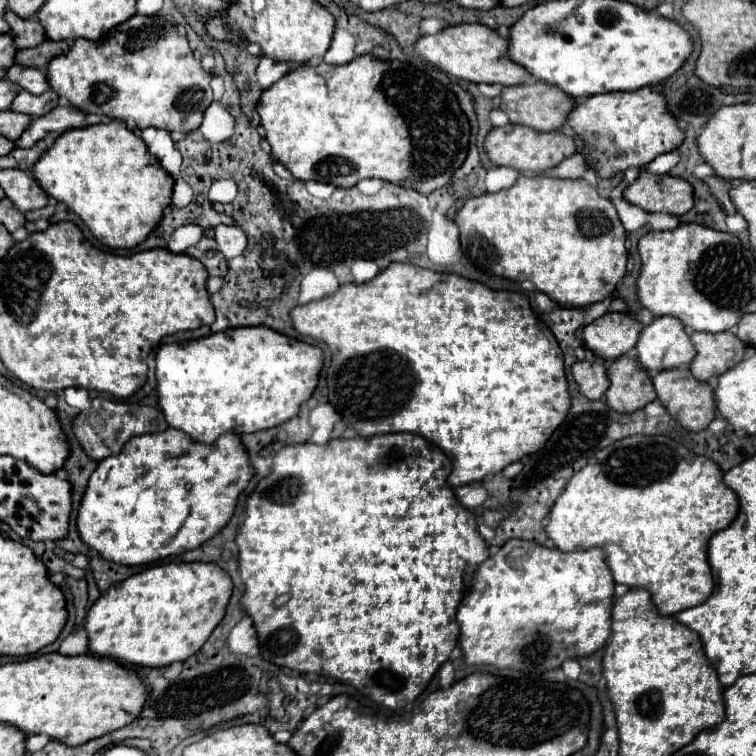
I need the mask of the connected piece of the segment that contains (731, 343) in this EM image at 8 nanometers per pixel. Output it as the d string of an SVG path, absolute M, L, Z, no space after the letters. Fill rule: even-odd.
M692 333L690 339L696 347L690 371L698 381L710 381L712 377L726 373L744 357L746 343L732 333Z

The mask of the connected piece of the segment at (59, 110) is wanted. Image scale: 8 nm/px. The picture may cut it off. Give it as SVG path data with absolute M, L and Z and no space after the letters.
M58 105L50 113L34 119L28 125L28 129L22 133L22 137L14 141L14 145L26 149L26 147L32 147L40 139L56 139L68 129L84 127L86 125L84 117L86 117L84 113L78 113L78 109L74 109L70 105L66 105L66 107Z

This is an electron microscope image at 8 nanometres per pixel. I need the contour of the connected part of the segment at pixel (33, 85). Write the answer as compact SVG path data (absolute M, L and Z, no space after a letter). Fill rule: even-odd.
M12 65L6 73L6 79L20 85L24 91L28 91L32 95L42 95L44 91L50 89L46 85L44 71L38 71L38 69L22 69L20 65Z

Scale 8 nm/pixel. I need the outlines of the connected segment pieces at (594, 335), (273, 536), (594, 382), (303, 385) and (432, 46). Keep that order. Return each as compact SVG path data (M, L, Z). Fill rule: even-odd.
M604 313L588 323L582 331L582 341L596 357L614 361L634 349L642 325L628 313Z
M412 433L374 435L364 439L334 439L326 445L290 445L282 447L272 457L272 469L264 479L258 481L256 489L248 497L246 517L236 533L238 571L244 581L244 595L240 599L240 607L254 621L260 655L266 661L302 675L318 673L322 677L344 681L352 685L362 697L388 711L404 709L404 705L414 701L426 689L438 667L448 661L452 649L458 643L456 607L472 579L472 573L484 559L488 559L488 545L478 533L474 515L458 503L454 491L446 483L450 469L450 459L436 445Z
M586 359L572 365L572 377L578 385L580 395L586 399L602 399L604 391L608 389L608 377L606 377L606 365L598 359Z
M258 325L258 327L236 327L236 329L226 329L226 331L220 331L220 333L214 333L214 335L208 335L208 337L202 337L202 339L194 339L194 341L186 341L186 345L178 345L178 343L168 343L168 345L162 345L158 351L156 351L156 391L158 391L158 407L160 411L164 413L166 421L170 427L174 429L182 429L192 441L196 443L214 443L220 435L224 433L236 433L236 435L242 435L242 433L254 433L254 431L262 431L262 429L270 429L274 425L280 425L288 419L292 419L300 405L304 401L310 399L316 383L318 383L318 373L322 369L322 351L318 347L312 347L312 345L306 345L302 341L296 341L292 337L286 337L282 333L276 333L272 331L270 327L264 327L264 325Z
M452 25L434 35L424 35L414 43L414 51L442 73L470 83L522 85L530 79L526 69L506 61L506 39L484 25Z

